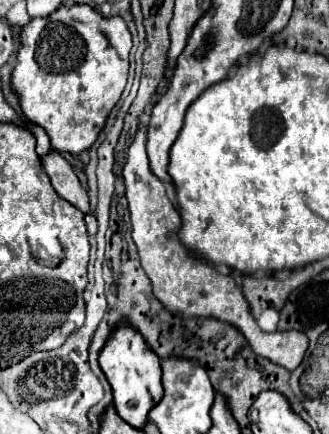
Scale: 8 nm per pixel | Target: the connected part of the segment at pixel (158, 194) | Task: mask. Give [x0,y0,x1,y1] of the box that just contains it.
[122,118,308,370]

